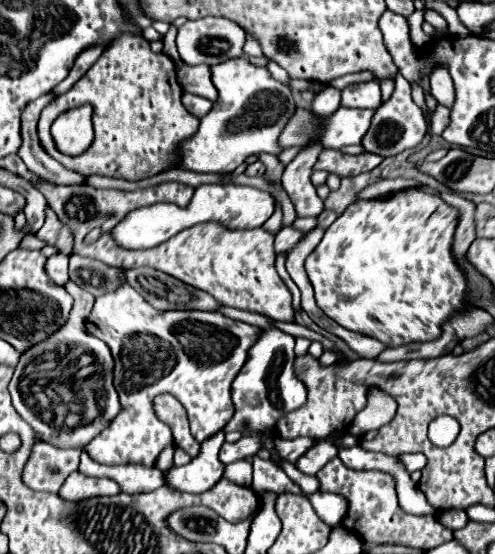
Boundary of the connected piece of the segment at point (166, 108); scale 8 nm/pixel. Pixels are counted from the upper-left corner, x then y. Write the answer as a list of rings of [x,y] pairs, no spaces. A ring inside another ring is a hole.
[[[120,35],[120,39],[116,39],[116,43],[112,43],[112,47],[104,49],[104,53],[98,57],[98,61],[88,69],[88,73],[70,91],[66,91],[64,95],[58,95],[52,103],[48,103],[42,109],[38,120],[38,135],[40,135],[42,147],[69,170],[82,175],[98,174],[138,181],[173,168],[176,165],[173,162],[176,145],[182,139],[194,135],[198,131],[198,123],[200,123],[200,119],[196,119],[194,115],[188,115],[188,111],[182,105],[182,87],[176,81],[176,69],[174,69],[174,63],[170,61],[170,57],[166,57],[164,53],[154,53],[150,49],[148,41],[142,39],[140,35]],[[78,105],[94,107],[94,115],[92,115],[94,117],[94,143],[82,155],[70,157],[70,155],[62,155],[56,149],[54,139],[50,135],[50,125],[60,113],[64,113],[72,107],[78,107]]]

